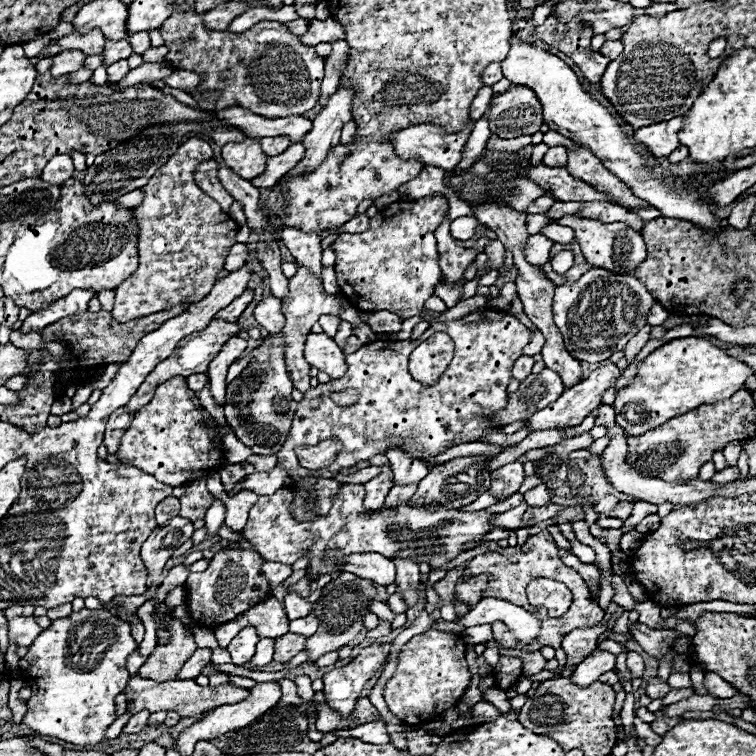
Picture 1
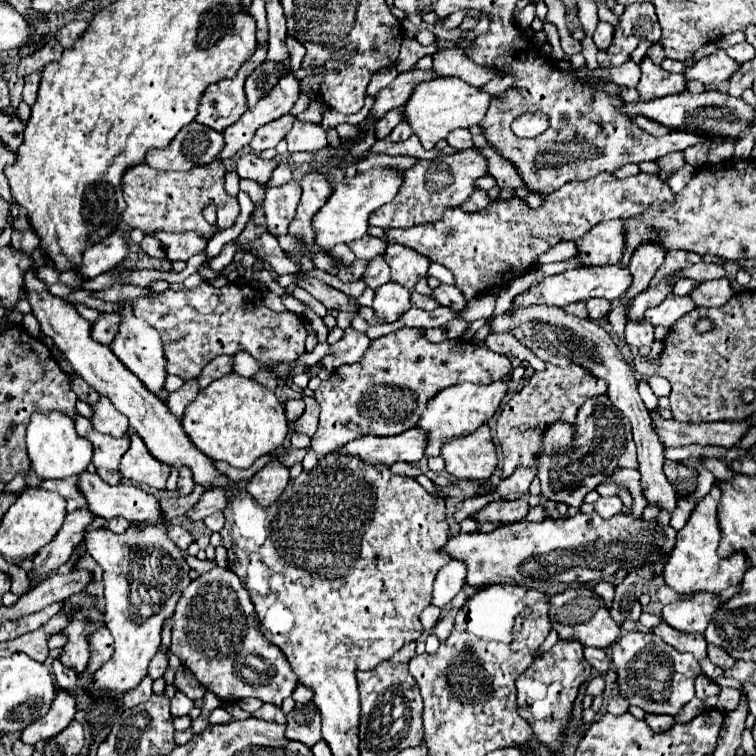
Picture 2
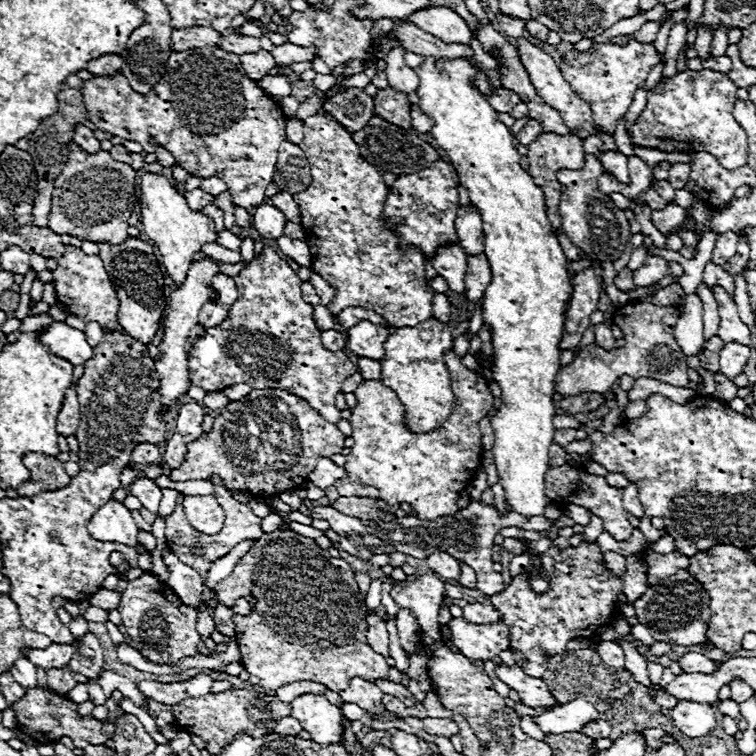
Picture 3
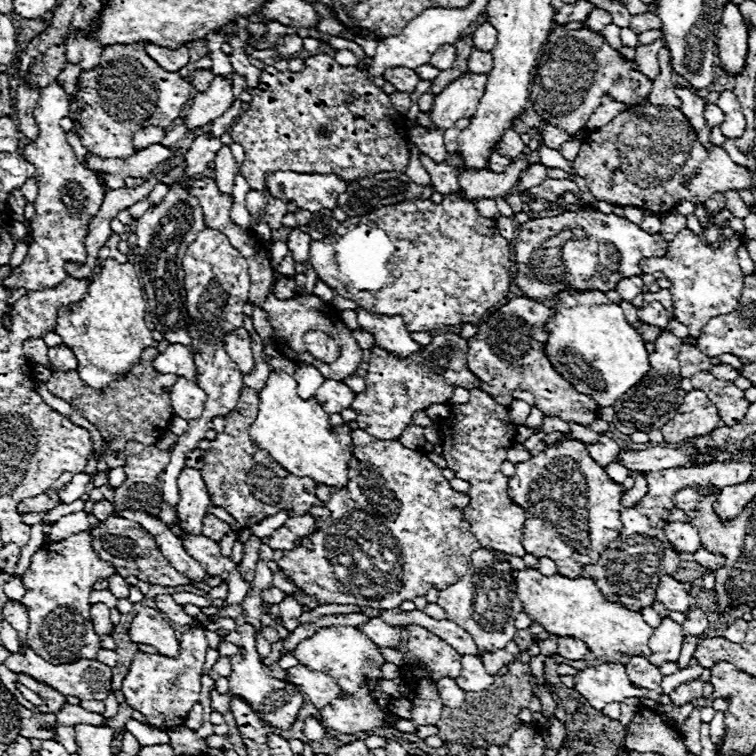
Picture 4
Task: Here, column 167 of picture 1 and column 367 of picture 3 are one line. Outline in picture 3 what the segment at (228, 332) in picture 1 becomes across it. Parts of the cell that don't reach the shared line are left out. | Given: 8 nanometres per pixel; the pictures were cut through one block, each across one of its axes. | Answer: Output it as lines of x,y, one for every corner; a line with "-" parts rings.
358,358
358,372
362,374
364,380
380,380
380,362

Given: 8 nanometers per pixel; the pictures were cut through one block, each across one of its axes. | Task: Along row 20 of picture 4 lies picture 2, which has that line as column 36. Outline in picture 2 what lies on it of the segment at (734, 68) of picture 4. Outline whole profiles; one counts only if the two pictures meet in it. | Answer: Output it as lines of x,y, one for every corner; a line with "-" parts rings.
60,690
52,708
48,710
48,714
42,716
40,720
32,722
28,728
24,728
20,740
30,746
34,746
40,740
48,740
48,738
56,736
58,732
62,732
74,720
74,714
76,714
74,696
68,694
66,690

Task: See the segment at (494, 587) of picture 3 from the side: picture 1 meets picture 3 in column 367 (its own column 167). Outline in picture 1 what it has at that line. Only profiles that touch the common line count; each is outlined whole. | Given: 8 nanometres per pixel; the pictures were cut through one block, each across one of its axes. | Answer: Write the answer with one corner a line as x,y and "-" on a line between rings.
170,518
166,526
158,526
150,532
146,542
142,544
142,560
148,568
150,582
158,580
166,560
174,554
174,550
186,542
194,532
194,524
188,518

